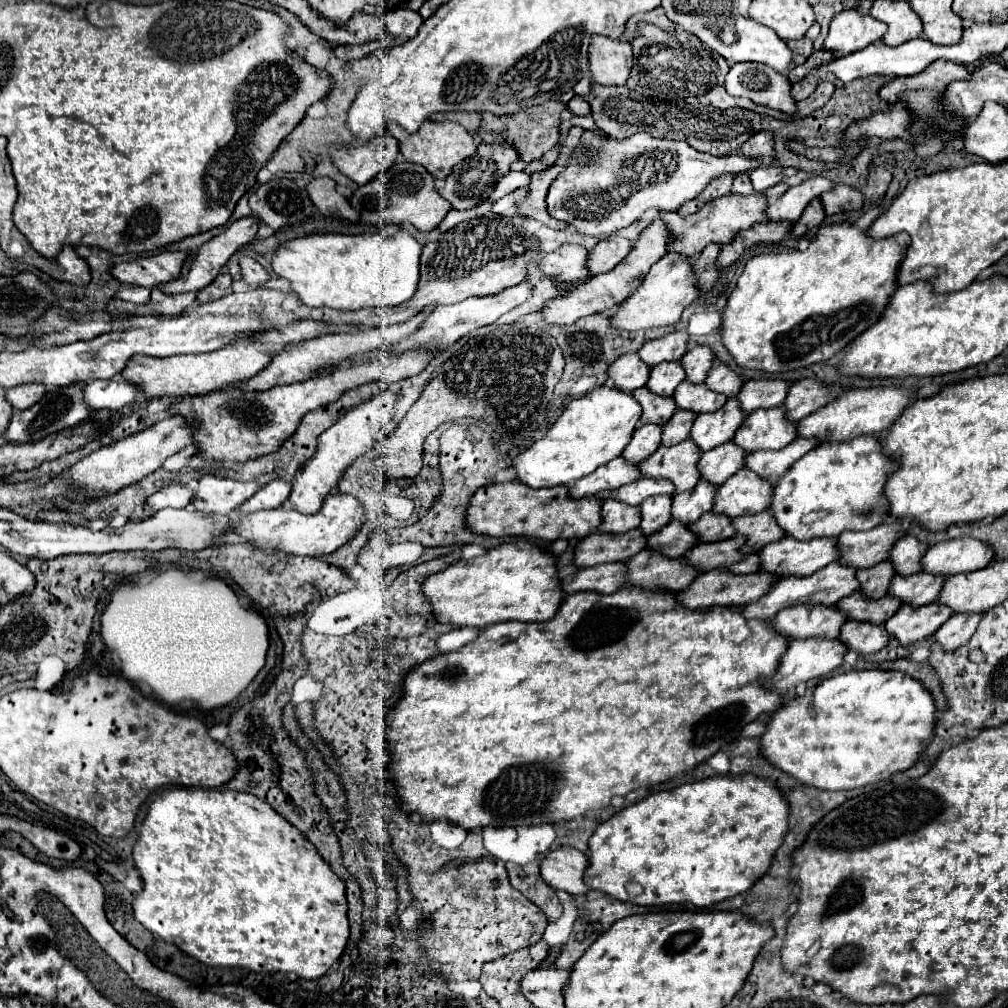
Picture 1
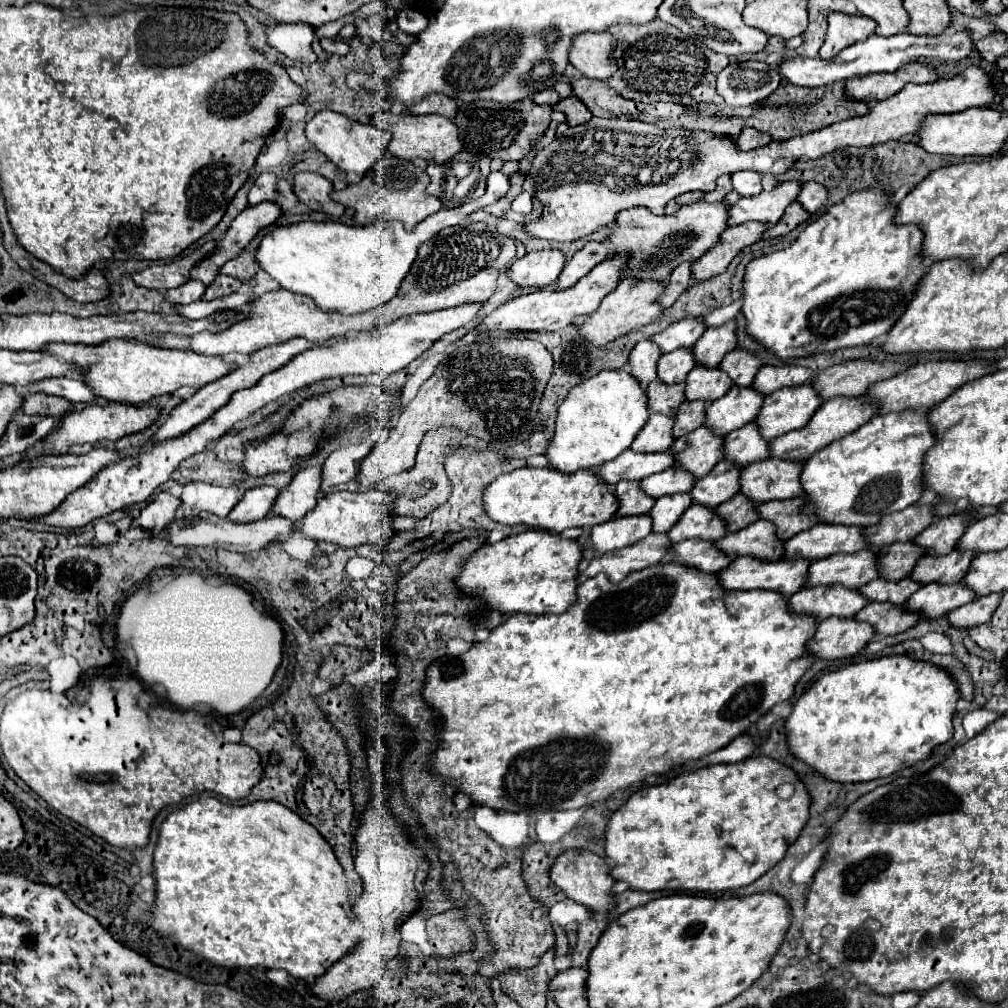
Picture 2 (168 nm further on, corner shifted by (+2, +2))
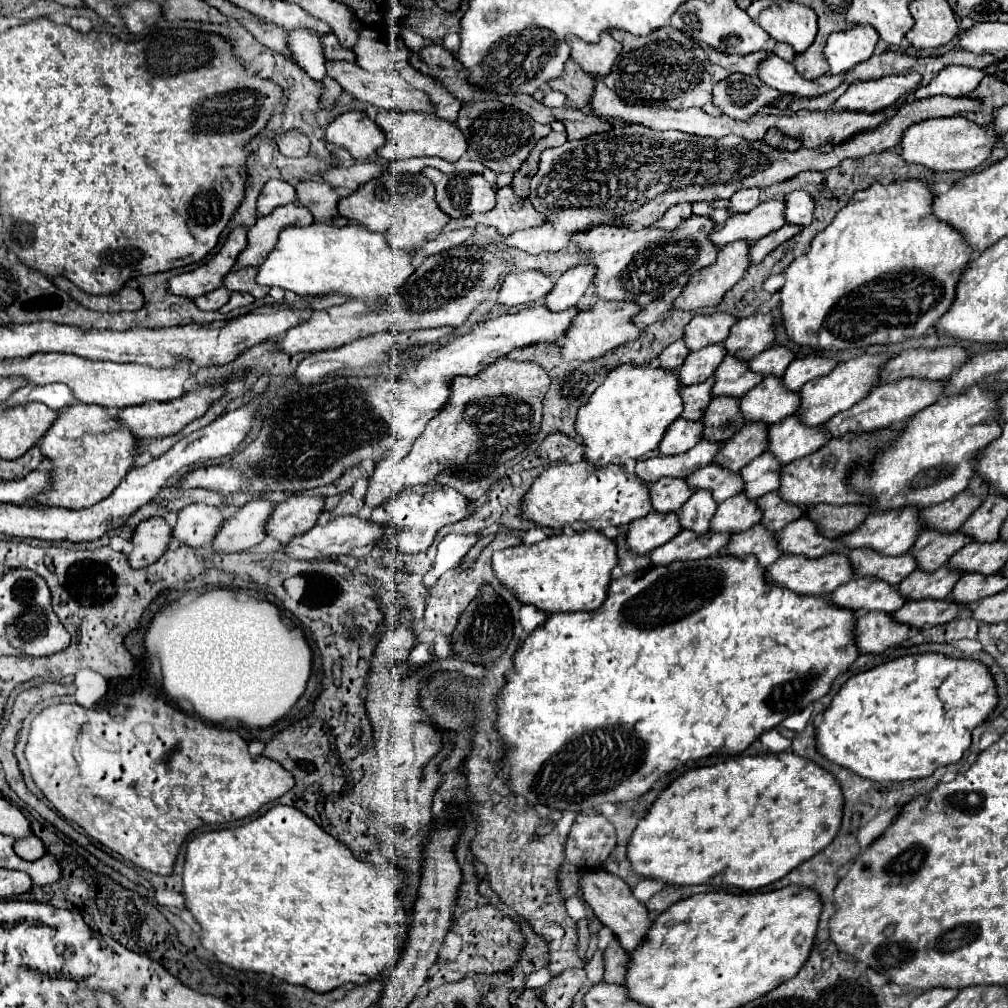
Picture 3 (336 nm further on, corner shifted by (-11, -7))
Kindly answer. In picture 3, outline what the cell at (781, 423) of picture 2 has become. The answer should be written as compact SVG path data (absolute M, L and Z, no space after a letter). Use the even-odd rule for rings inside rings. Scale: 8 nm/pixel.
M862 354L856 358L850 358L848 362L840 362L830 374L822 376L822 378L814 378L808 384L804 384L800 390L800 398L802 398L802 404L798 408L800 420L806 426L818 426L818 424L828 422L834 414L848 410L850 406L854 406L856 402L866 398L870 394L870 390L874 386L878 386L880 368L890 358L892 358L890 354Z

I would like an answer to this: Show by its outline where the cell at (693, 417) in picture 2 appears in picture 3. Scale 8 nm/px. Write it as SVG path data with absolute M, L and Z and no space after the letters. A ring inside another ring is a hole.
M732 396L714 398L702 422L704 422L704 440L712 442L730 440L746 424L740 412L740 400Z

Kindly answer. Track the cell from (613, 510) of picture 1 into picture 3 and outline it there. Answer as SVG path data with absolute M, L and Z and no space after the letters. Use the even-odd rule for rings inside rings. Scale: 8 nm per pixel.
M660 478L650 488L650 500L656 512L678 512L694 490L682 478Z

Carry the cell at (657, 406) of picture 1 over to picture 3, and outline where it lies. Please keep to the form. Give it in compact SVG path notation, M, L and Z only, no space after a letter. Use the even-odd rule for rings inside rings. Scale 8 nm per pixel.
M710 376L708 380L704 380L700 384L680 388L680 394L684 400L682 418L700 420L704 416L710 400L712 400L712 386L714 386L714 376Z

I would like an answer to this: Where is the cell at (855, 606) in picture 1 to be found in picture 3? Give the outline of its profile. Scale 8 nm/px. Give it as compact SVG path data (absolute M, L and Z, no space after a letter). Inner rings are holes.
M942 566L932 574L918 568L914 570L914 574L904 578L902 584L898 584L898 590L900 594L904 594L904 598L910 600L922 600L922 598L942 600L952 592L960 576L962 574L958 570L950 570L948 566Z

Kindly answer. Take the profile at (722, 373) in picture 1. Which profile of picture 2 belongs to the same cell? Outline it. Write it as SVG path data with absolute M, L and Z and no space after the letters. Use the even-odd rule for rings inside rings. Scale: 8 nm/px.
M733 349L723 357L723 361L719 363L717 369L725 371L735 385L749 387L753 383L755 373L759 371L759 367L761 367L761 361L755 355L751 355L745 349Z

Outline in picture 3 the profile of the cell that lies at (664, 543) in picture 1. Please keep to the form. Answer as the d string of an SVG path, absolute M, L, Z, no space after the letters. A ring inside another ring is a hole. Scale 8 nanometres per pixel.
M740 492L718 506L716 516L712 518L712 530L742 532L758 524L760 518L762 518L762 510L758 508L756 500L750 500L746 498L744 492Z

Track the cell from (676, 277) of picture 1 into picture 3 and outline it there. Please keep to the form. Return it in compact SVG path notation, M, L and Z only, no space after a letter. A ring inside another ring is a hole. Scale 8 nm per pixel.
M596 302L588 310L580 310L568 330L564 332L564 342L560 346L560 356L564 362L580 360L588 362L594 358L600 358L608 350L614 350L616 346L628 342L630 338L638 338L642 330L630 322L634 314L638 314L640 306L636 302Z

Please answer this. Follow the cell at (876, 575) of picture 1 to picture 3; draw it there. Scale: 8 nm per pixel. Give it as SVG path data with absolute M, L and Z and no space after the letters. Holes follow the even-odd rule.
M924 530L918 536L910 554L918 560L920 570L934 572L940 566L944 566L952 558L952 554L956 554L968 542L972 542L972 538L962 532L946 534L938 530Z

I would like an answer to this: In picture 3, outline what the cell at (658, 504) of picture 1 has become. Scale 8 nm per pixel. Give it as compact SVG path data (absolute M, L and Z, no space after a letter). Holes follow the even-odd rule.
M698 490L680 510L680 524L686 530L696 530L696 534L706 534L710 530L710 520L716 514L718 504L710 490Z

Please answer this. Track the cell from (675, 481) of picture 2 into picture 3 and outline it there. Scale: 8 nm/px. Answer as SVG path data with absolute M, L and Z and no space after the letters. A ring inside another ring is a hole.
M712 462L708 466L702 466L692 476L688 476L686 482L692 488L708 488L708 490L712 490L716 502L724 502L726 498L736 496L744 488L740 472L730 472L722 464L716 464L716 462Z

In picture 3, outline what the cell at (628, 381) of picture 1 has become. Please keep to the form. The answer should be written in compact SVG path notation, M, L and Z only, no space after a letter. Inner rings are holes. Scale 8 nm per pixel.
M676 340L674 344L670 344L670 346L658 356L660 366L662 366L662 368L670 368L670 370L680 368L680 366L684 364L688 352L690 352L690 350L688 350L686 342L684 342L684 340Z

